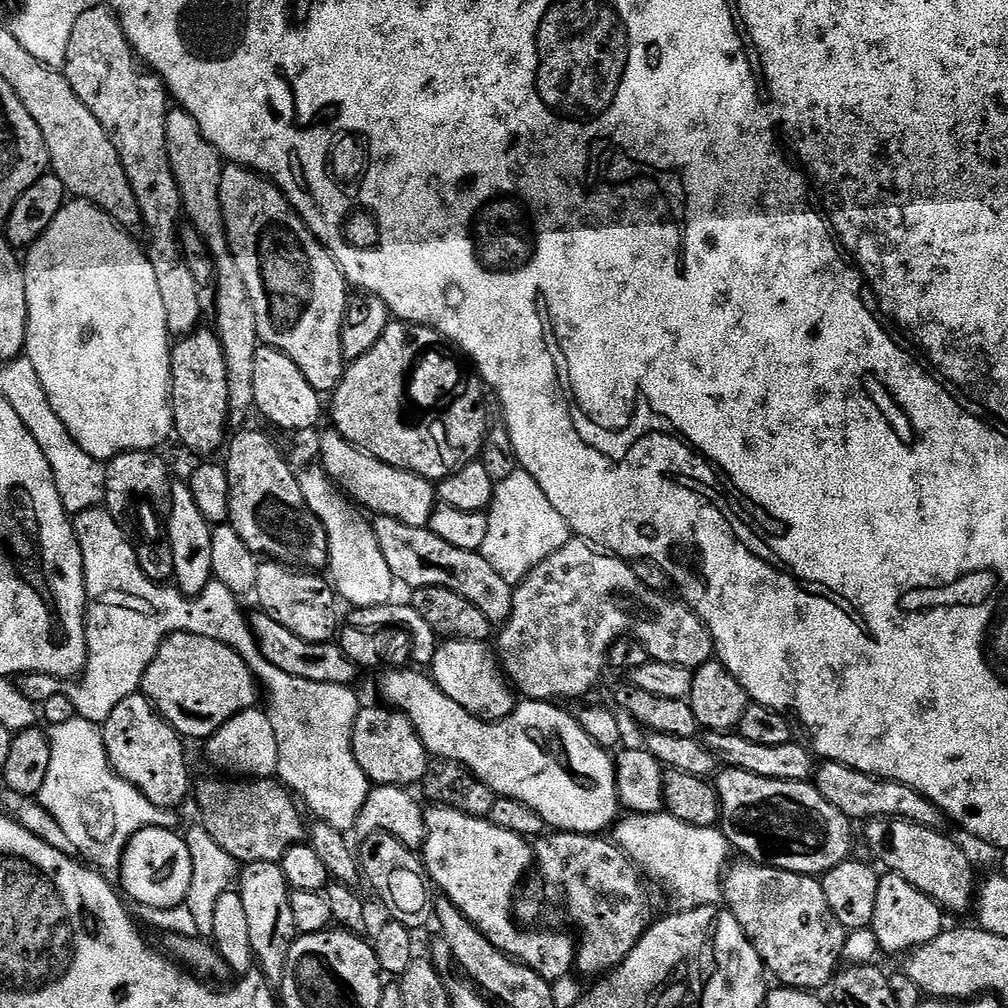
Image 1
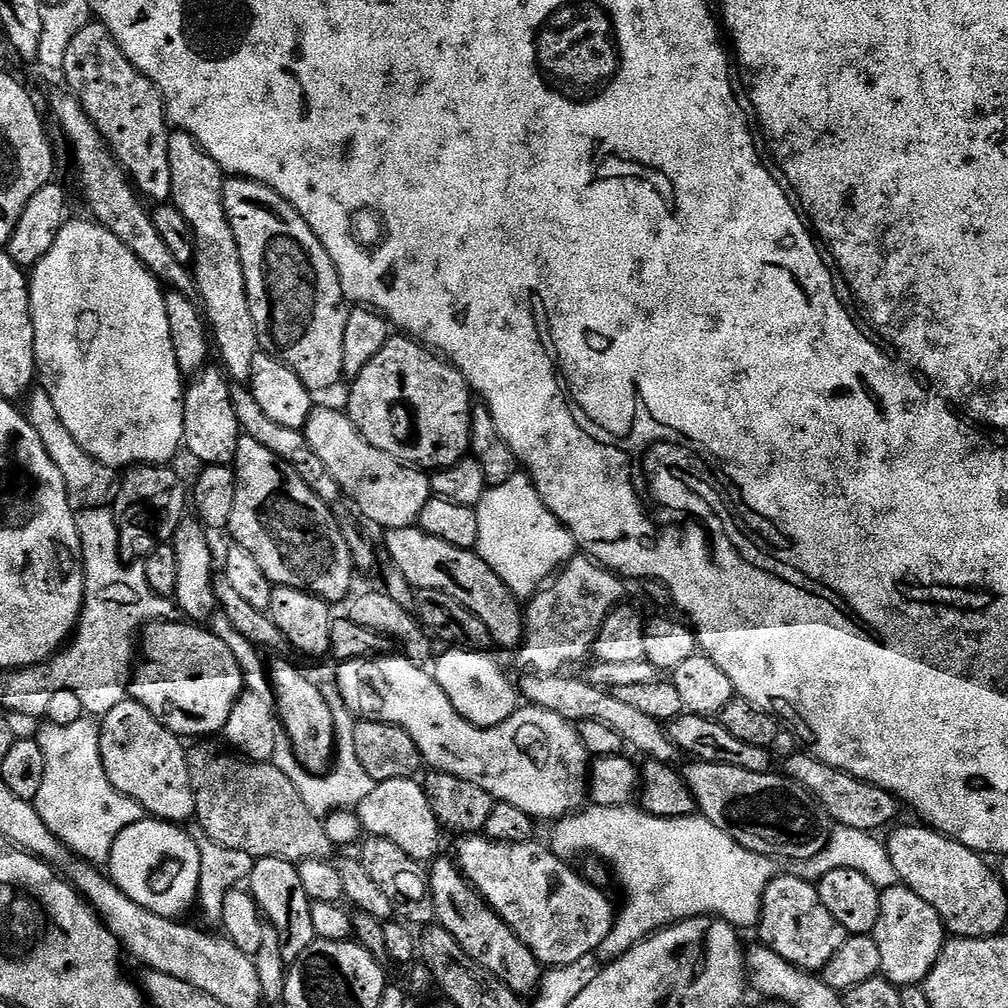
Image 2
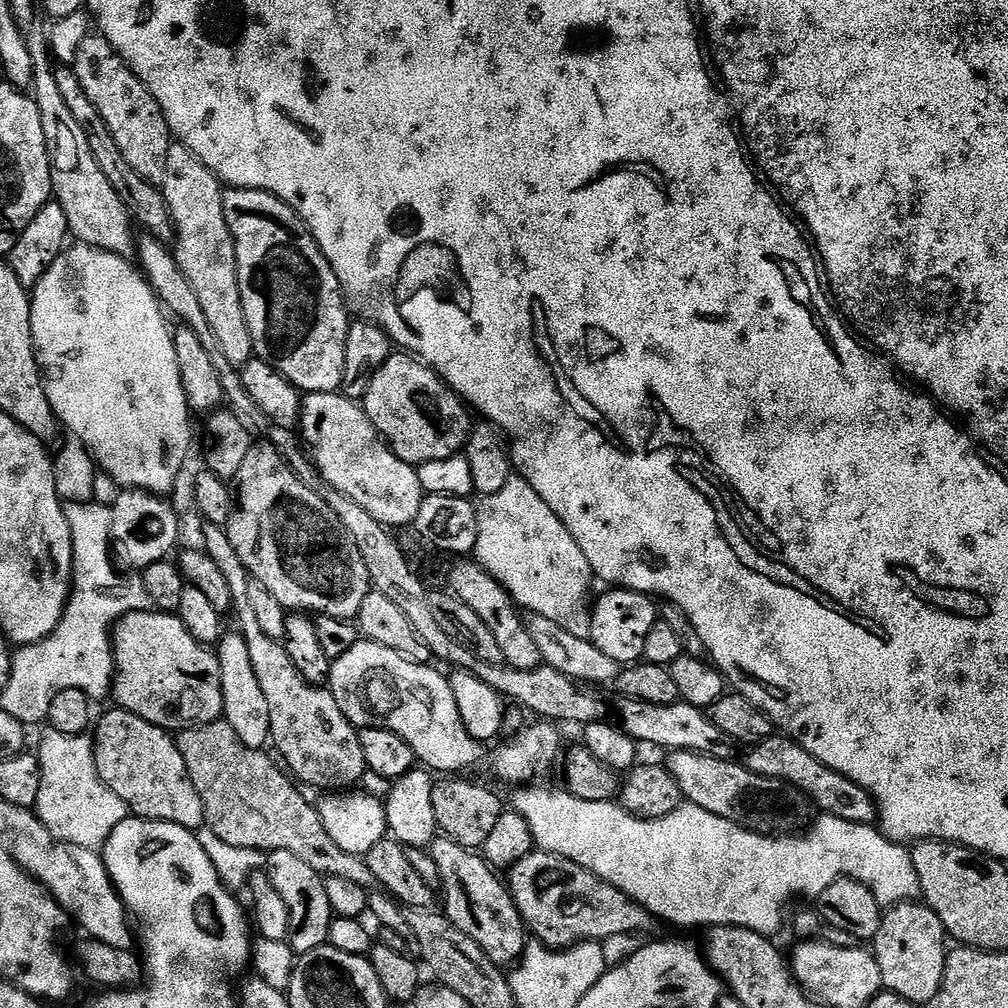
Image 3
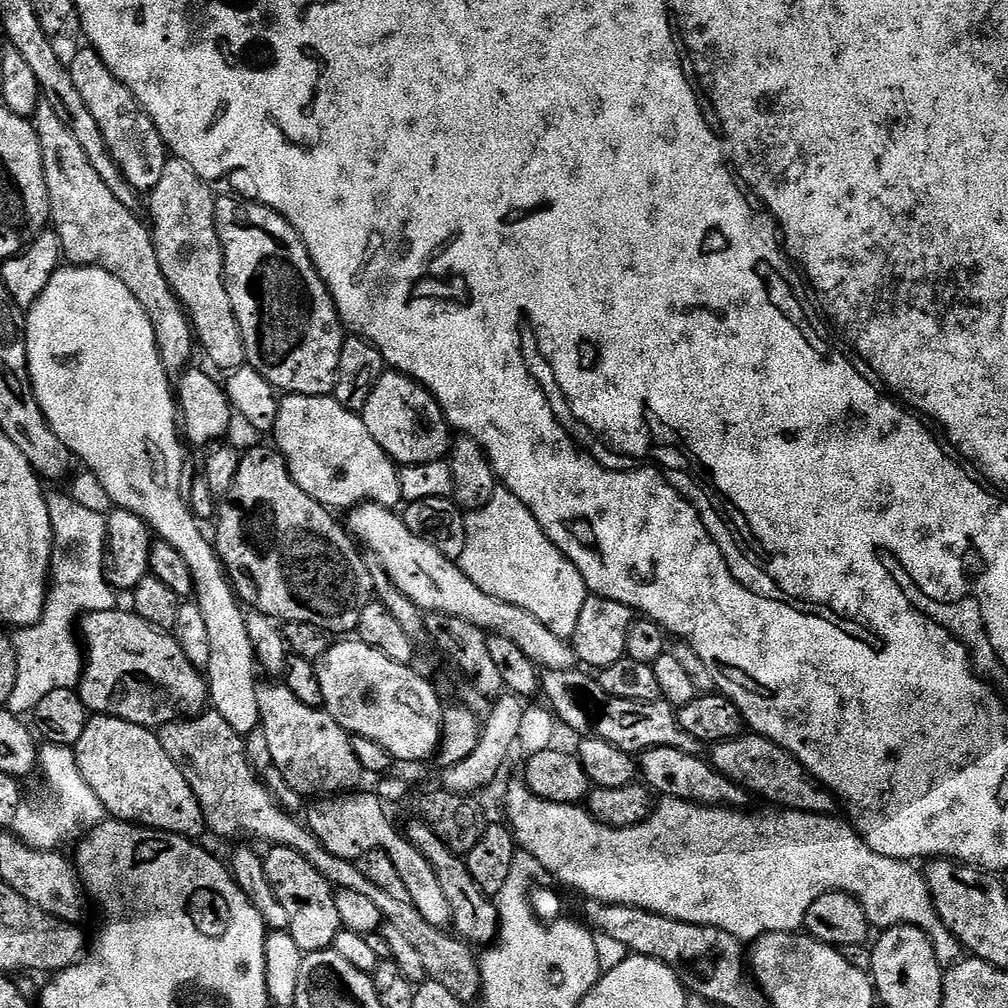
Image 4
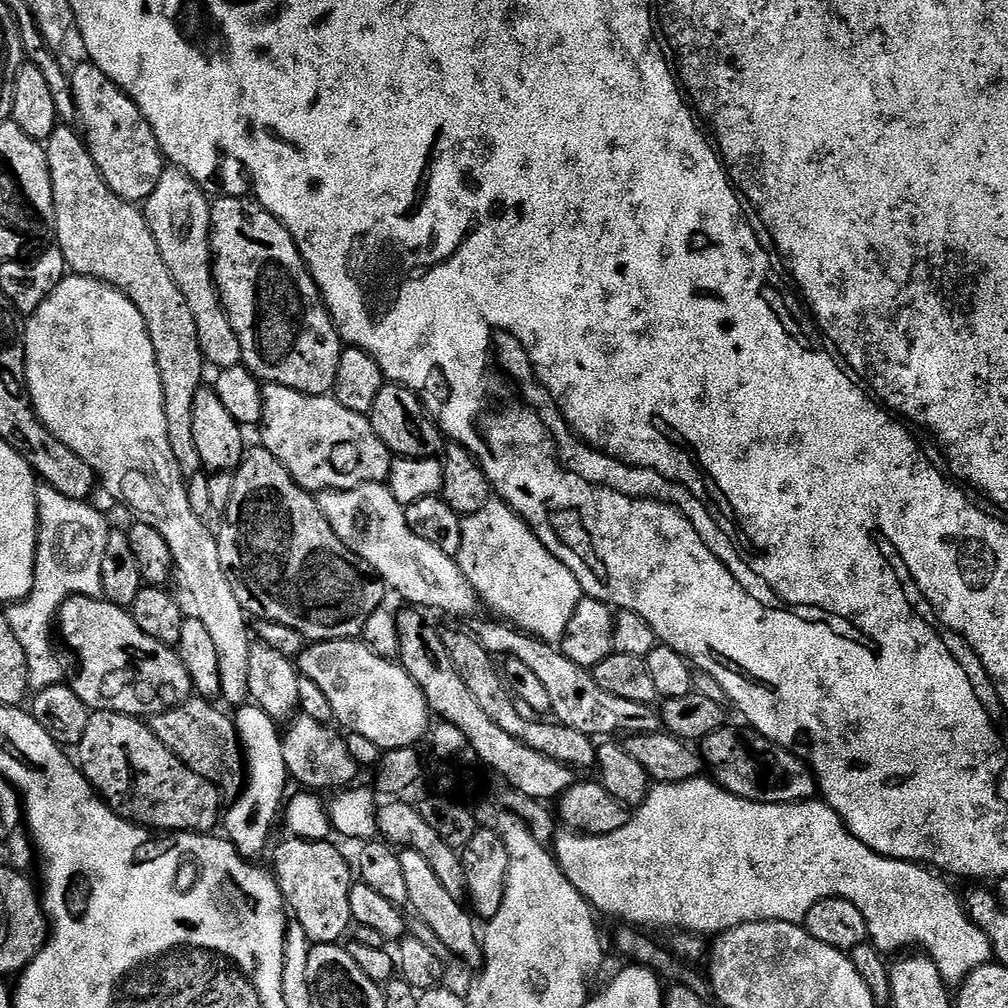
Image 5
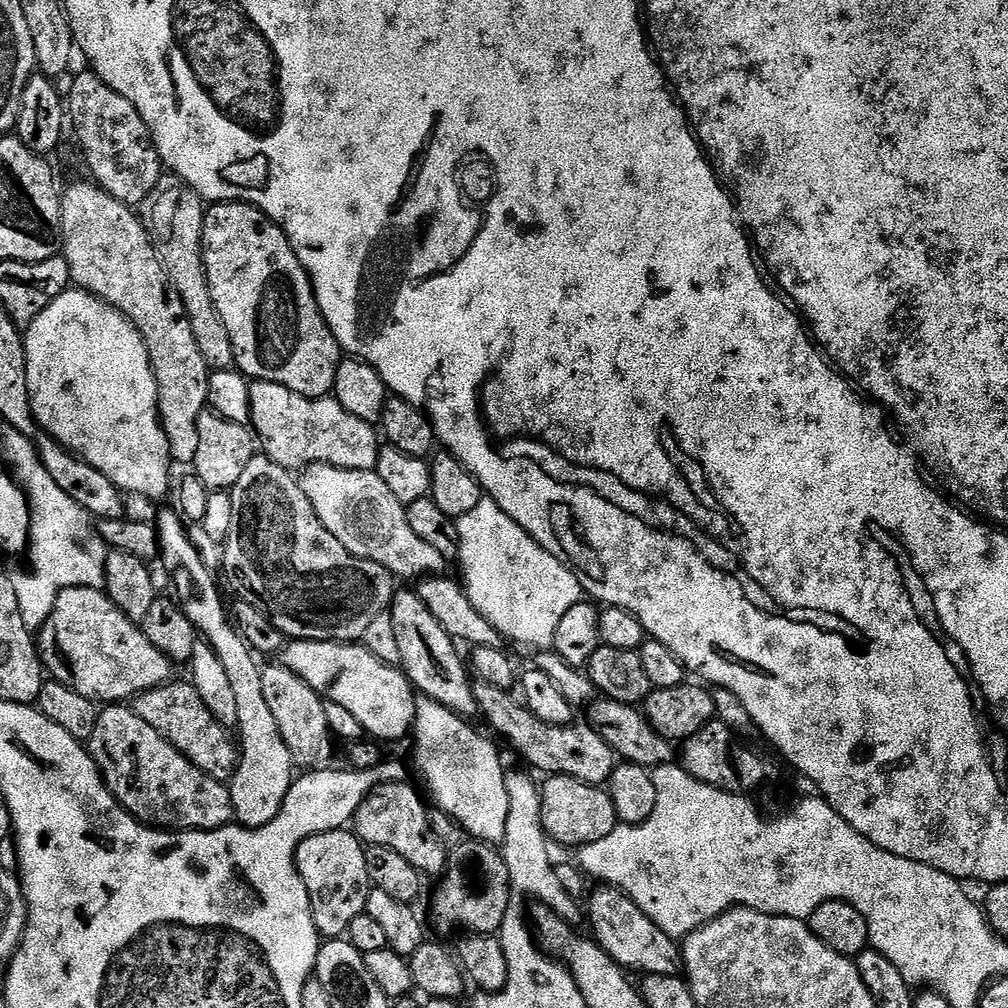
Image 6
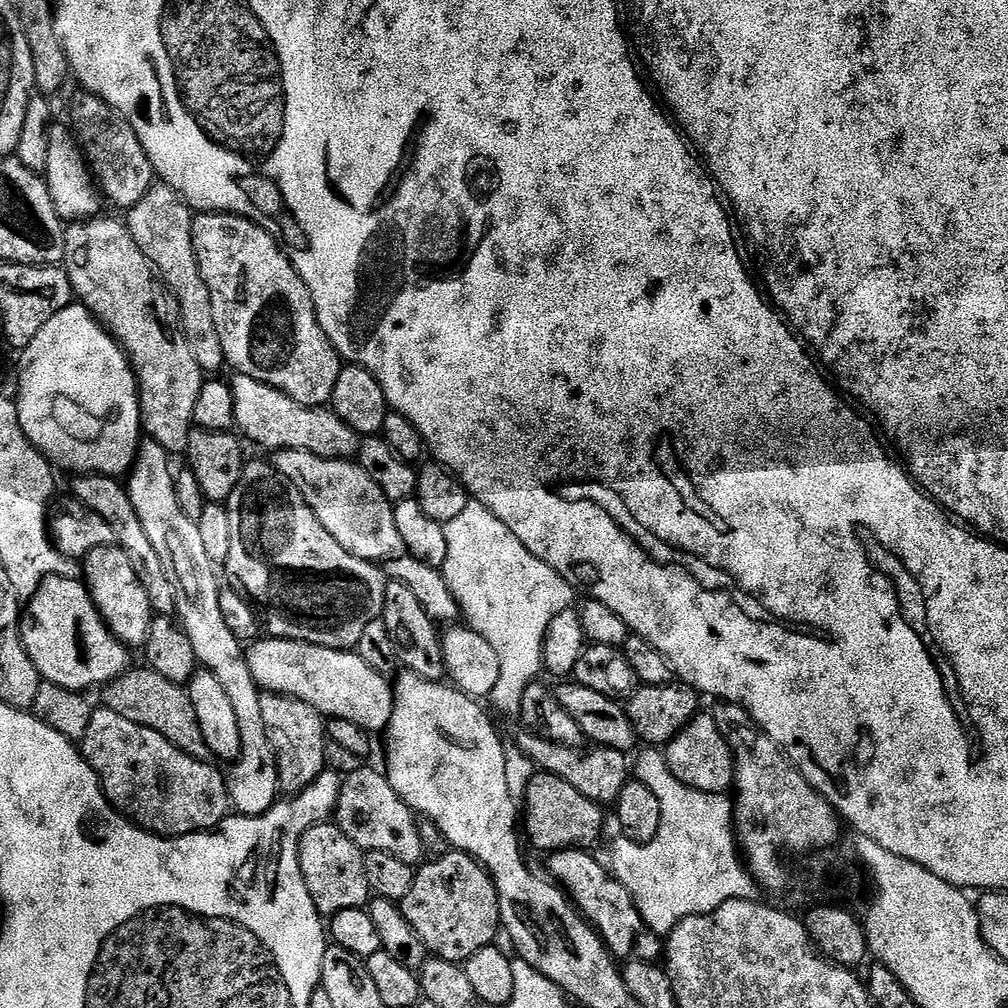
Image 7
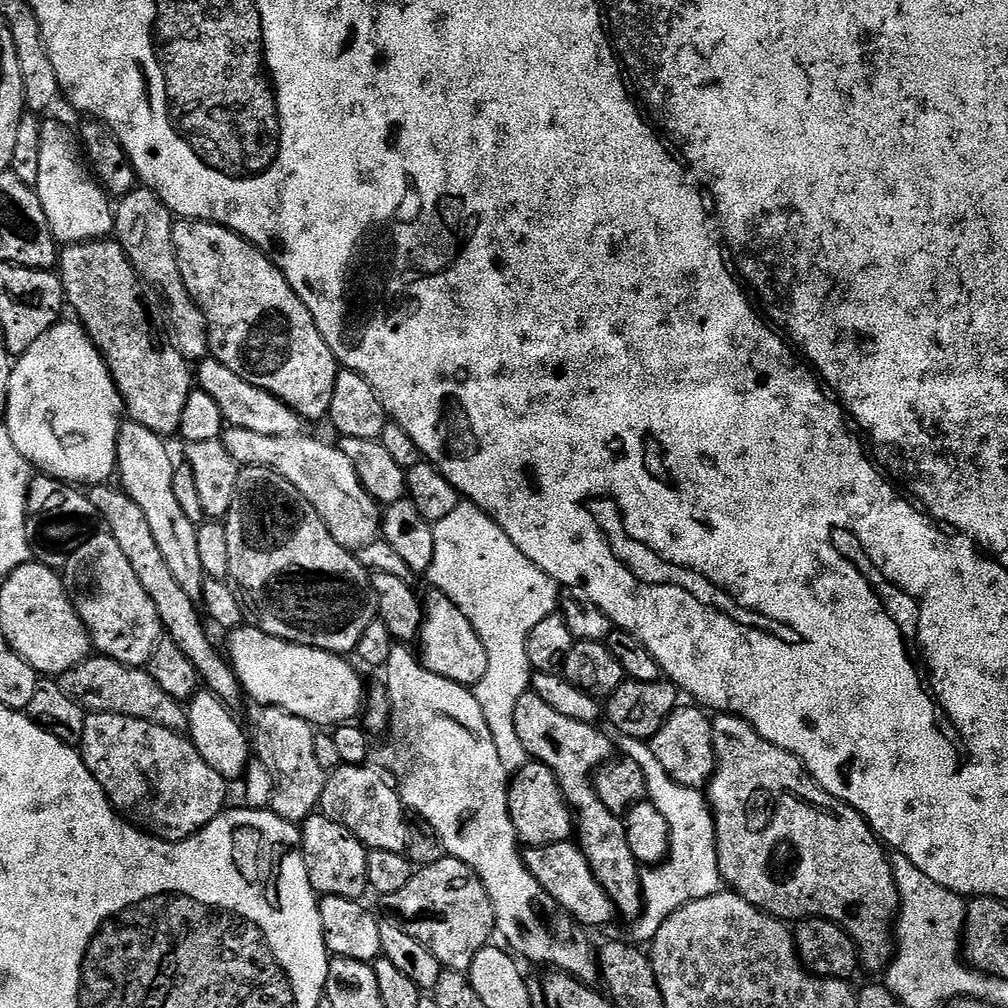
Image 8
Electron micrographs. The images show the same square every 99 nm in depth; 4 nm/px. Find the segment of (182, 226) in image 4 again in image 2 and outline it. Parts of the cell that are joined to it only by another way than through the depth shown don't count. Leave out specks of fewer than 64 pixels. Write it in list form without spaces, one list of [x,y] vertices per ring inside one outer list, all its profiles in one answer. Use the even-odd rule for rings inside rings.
[[[169,131],[168,149],[170,150],[170,174],[172,175],[171,203],[176,205],[182,218],[186,218],[186,222],[190,222],[190,226],[194,230],[194,238],[196,239],[195,291],[202,301],[202,312],[206,317],[215,351],[216,348],[220,351],[220,360],[224,363],[222,365],[223,371],[233,381],[251,381],[254,358],[256,353],[261,351],[261,346],[256,333],[254,314],[250,314],[250,302],[248,301],[246,278],[244,277],[238,242],[234,238],[234,230],[230,230],[230,222],[226,218],[226,210],[224,209],[226,173],[220,169],[218,162],[214,162],[214,158],[210,158],[210,154],[206,154],[202,150],[200,143],[188,132]]]

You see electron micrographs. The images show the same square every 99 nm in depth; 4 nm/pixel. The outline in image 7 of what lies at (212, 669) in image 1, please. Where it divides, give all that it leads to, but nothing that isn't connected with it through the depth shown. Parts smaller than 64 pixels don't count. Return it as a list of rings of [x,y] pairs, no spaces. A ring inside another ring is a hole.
[[[48,576],[27,604],[20,622],[20,640],[47,683],[84,694],[87,688],[106,685],[129,671],[129,649],[108,629],[92,595],[79,579]]]

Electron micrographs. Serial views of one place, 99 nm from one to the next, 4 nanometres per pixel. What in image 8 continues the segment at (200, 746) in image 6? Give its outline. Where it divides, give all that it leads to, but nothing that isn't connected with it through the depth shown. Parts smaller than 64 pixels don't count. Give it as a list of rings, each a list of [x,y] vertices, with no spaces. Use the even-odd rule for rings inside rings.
[[[93,654],[81,664],[63,672],[58,683],[68,695],[84,705],[88,712],[117,712],[139,720],[149,720],[179,733],[183,733],[188,727],[185,705],[162,690],[151,671],[143,667],[125,666],[108,656]]]

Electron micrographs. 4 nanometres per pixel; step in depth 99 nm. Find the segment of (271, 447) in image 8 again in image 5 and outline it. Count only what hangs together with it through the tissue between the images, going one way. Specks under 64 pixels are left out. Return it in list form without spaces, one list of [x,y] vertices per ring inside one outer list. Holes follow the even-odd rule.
[[[363,484],[341,492],[322,492],[318,496],[326,522],[334,526],[334,534],[358,558],[370,562],[389,589],[412,606],[421,609],[441,608],[456,616],[471,617],[478,608],[476,591],[462,574],[453,557],[442,554],[438,546],[430,546],[426,538],[418,538],[406,522],[405,505],[399,504],[384,484]]]

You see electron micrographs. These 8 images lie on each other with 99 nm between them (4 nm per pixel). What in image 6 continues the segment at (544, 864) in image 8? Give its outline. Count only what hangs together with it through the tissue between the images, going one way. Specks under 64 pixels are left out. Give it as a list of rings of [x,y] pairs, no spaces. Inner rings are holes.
[[[604,892],[594,893],[588,902],[588,912],[586,908],[593,941],[626,972],[638,972],[640,976],[675,975],[680,968],[679,949],[660,939],[653,924],[627,895]]]

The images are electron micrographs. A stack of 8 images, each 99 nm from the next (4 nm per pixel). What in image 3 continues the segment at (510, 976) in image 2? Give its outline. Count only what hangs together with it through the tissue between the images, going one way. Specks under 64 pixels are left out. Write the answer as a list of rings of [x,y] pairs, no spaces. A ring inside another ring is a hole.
[[[457,851],[456,864],[441,870],[444,879],[444,908],[449,924],[461,936],[469,936],[496,964],[512,966],[519,961],[526,947],[526,929],[511,893],[495,871],[488,867],[483,855],[475,851]]]

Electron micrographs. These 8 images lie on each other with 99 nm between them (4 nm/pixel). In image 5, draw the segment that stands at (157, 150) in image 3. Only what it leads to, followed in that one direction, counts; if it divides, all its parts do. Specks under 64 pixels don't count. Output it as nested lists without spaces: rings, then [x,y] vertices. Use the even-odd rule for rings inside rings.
[[[83,63],[71,69],[70,79],[72,96],[76,100],[76,114],[79,123],[84,123],[82,135],[88,152],[110,190],[128,204],[139,205],[148,200],[150,194],[154,194],[154,186],[158,186],[158,178],[162,178],[166,167],[164,153],[140,107],[113,80],[106,78],[96,64]]]

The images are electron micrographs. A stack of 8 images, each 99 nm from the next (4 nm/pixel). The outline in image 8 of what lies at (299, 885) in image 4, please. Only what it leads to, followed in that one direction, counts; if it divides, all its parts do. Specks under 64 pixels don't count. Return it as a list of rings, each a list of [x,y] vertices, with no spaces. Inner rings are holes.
[[[313,814],[302,824],[302,847],[306,870],[313,888],[321,897],[341,896],[351,900],[360,900],[368,887],[368,853],[353,832],[331,816]]]

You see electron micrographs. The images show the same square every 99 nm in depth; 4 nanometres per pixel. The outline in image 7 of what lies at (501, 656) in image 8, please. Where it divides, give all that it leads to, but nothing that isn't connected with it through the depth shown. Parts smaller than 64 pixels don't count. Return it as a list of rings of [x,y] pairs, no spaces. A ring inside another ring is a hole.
[[[470,502],[458,518],[444,525],[446,534],[446,560],[443,566],[444,581],[452,596],[460,606],[463,619],[471,629],[476,631],[497,652],[501,669],[498,680],[490,695],[490,702],[500,712],[515,717],[520,710],[522,694],[541,675],[544,655],[544,634],[550,618],[554,618],[562,610],[573,607],[573,585],[565,577],[554,571],[545,560],[530,554],[522,542],[504,525],[494,513],[478,502]]]

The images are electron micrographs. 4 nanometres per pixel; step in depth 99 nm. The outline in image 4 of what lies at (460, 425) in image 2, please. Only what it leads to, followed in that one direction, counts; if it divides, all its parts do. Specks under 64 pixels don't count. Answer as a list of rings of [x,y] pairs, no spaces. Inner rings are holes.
[[[399,370],[385,371],[362,415],[378,446],[400,466],[443,461],[454,443],[453,429],[440,401],[419,380]]]

